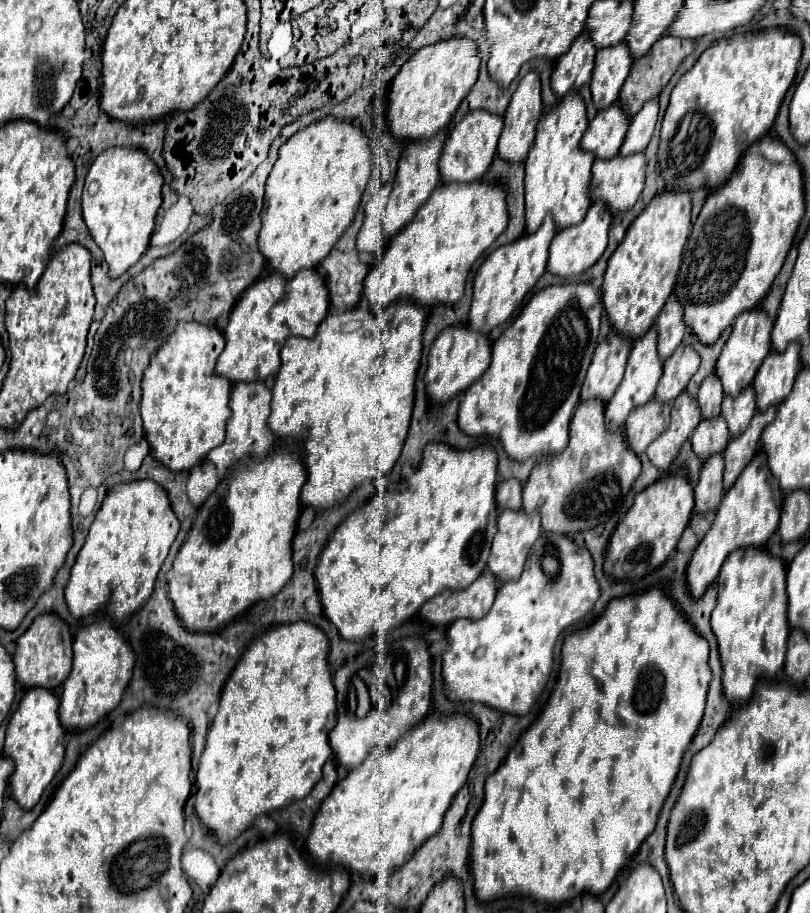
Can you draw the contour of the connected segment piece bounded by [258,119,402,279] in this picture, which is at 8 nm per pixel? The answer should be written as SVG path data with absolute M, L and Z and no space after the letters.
M320 119L280 147L266 181L262 229L258 233L258 249L276 273L292 279L296 271L314 269L326 259L352 223L374 165L380 169L382 183L395 176L402 147L391 140L395 139L385 125L378 145L372 148L358 125Z

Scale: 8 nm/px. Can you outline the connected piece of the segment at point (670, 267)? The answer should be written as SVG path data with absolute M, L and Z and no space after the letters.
M664 191L656 195L628 227L626 237L612 253L604 273L602 303L612 327L624 339L634 341L644 335L654 325L656 315L668 301L676 283L684 245L692 229L690 209L690 193Z

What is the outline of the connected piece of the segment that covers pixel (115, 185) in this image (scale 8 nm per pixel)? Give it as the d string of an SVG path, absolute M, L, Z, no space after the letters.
M112 147L92 163L84 181L82 215L90 235L104 253L108 277L116 279L124 275L148 249L156 211L162 203L160 189L162 175L158 167L144 151L136 151L134 147Z

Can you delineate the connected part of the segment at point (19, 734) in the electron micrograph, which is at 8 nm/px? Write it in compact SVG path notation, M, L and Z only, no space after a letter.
M28 689L8 723L6 743L2 751L4 757L10 757L14 761L14 771L10 775L10 793L22 809L32 809L38 803L42 791L58 773L64 761L64 749L64 731L58 719L58 699L48 689Z

